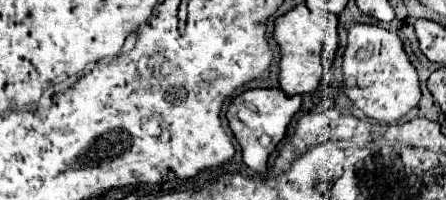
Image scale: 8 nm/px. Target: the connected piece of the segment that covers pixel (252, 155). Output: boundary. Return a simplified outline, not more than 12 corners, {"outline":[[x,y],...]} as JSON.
{"outline":[[249,89],[233,99],[227,119],[249,169],[267,159],[301,95]]}

